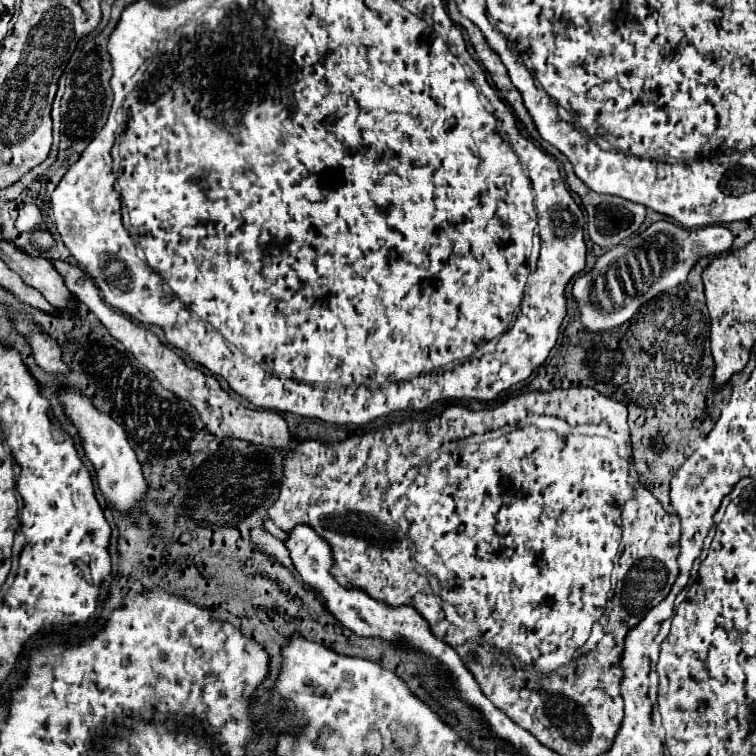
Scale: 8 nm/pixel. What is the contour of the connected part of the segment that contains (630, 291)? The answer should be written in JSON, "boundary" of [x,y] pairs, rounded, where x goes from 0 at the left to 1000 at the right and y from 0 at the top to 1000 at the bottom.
{"boundary":[[[873,291],[833,317],[833,325],[815,325],[796,336],[786,354],[762,368],[757,392],[767,413],[767,426],[778,439],[796,439],[823,431],[868,389],[907,373],[915,352],[931,339],[952,339],[968,331],[971,312],[960,299],[902,302],[892,294]]]}

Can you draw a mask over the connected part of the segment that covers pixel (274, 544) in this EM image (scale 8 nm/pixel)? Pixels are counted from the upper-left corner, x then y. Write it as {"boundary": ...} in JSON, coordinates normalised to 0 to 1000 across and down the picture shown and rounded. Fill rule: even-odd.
{"boundary":[[[333,701],[333,717],[336,717],[344,728],[349,728],[349,730],[354,730],[354,733],[362,733],[362,735],[365,735],[378,751],[384,751],[384,757],[392,759],[392,765],[397,767],[394,757],[392,757],[389,749],[386,749],[386,741],[384,741],[384,735],[381,735],[381,728],[376,725],[376,720],[373,720],[370,714],[365,714],[360,706],[354,706],[354,704],[349,704],[349,701]]]}

